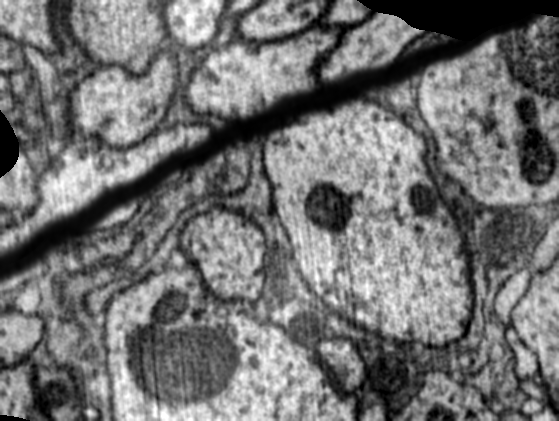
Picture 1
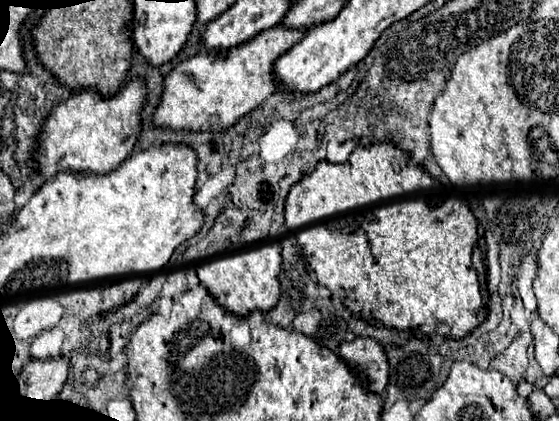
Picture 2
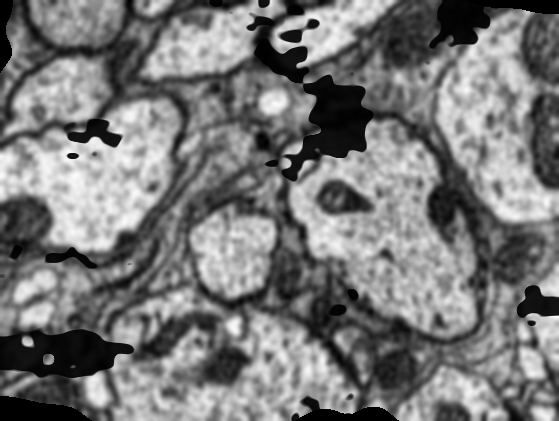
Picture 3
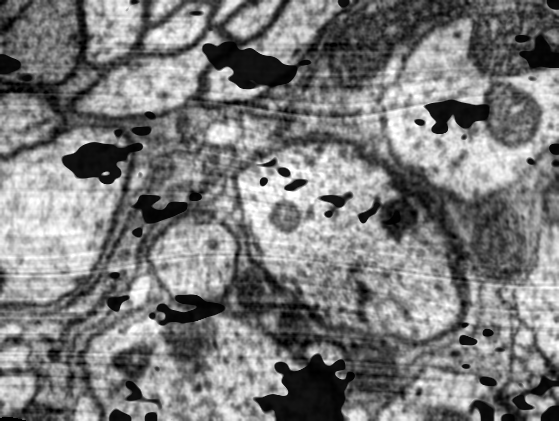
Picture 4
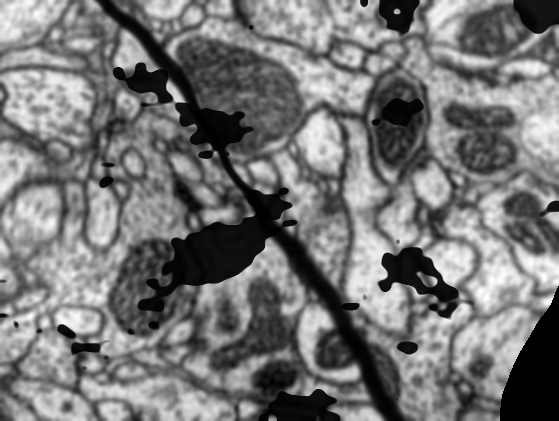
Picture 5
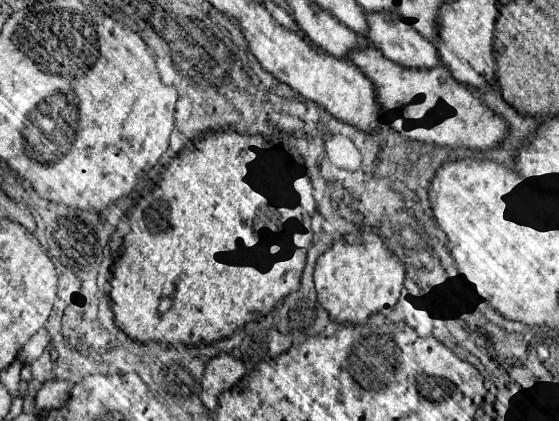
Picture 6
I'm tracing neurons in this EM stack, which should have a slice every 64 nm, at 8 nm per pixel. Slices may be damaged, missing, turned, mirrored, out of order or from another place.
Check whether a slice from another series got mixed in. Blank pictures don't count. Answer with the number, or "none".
5

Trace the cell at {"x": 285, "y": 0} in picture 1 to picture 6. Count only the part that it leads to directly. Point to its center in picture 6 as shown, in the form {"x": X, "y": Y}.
{"x": 391, "y": 35}

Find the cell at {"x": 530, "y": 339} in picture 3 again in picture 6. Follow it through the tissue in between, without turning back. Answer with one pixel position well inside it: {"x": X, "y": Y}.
{"x": 31, "y": 351}

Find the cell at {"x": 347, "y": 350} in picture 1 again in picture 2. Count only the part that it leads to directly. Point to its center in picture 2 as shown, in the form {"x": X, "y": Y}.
{"x": 367, "y": 354}

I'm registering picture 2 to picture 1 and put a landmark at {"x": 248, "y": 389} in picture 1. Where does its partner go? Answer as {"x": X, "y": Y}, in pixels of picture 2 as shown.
{"x": 277, "y": 403}

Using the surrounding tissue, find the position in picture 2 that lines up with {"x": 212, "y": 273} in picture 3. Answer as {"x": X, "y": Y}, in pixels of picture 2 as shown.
{"x": 216, "y": 283}

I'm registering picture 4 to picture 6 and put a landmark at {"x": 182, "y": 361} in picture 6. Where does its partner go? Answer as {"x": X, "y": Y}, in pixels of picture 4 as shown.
{"x": 370, "y": 352}

